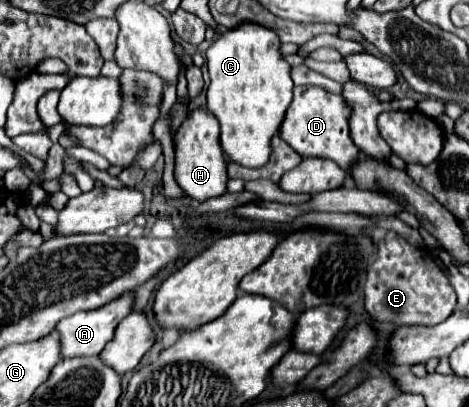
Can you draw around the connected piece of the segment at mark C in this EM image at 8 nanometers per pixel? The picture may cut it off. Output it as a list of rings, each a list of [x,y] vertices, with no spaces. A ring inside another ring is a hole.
[[[244,21],[234,29],[228,29],[218,35],[218,39],[206,51],[206,65],[210,75],[210,85],[206,91],[208,111],[220,123],[220,143],[230,161],[244,167],[262,167],[270,157],[270,139],[278,133],[278,127],[284,119],[284,113],[292,101],[294,81],[290,77],[290,65],[280,51],[278,35],[258,23]]]

